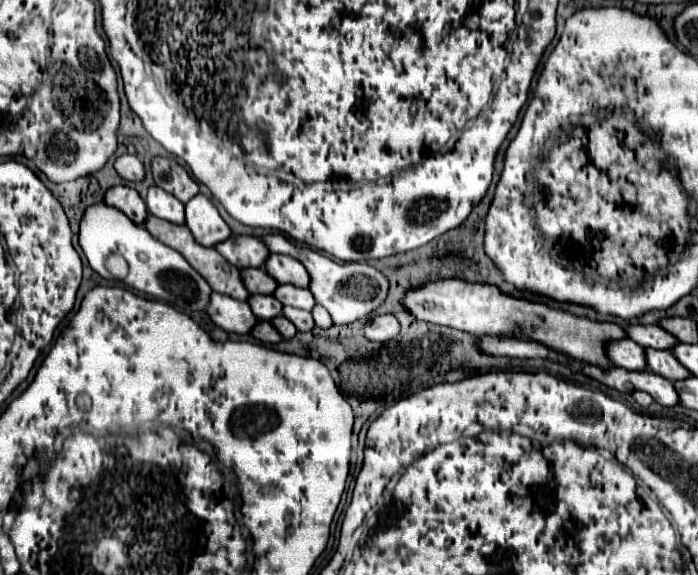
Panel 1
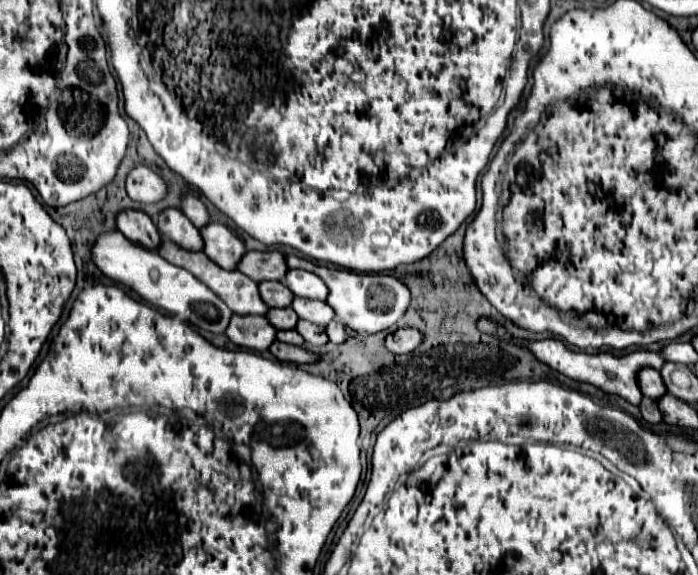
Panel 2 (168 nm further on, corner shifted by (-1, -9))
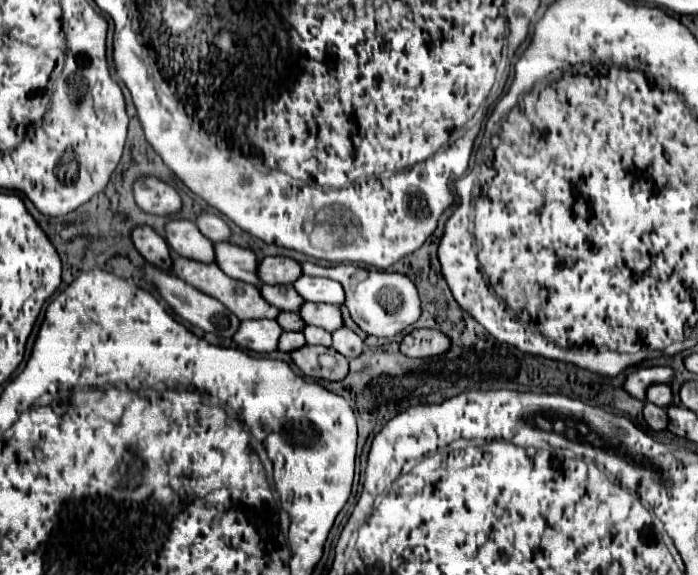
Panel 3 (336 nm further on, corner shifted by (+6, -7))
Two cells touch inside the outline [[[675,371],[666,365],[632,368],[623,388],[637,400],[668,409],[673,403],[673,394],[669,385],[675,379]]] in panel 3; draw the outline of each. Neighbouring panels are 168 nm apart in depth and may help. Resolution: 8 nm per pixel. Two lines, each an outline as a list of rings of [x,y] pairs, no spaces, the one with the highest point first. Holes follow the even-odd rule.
[[[651,365],[651,367],[632,368],[625,379],[623,388],[637,400],[646,401],[648,388],[654,384],[672,384],[676,370],[666,365]]]
[[[654,384],[648,388],[646,401],[659,406],[659,408],[668,409],[673,403],[672,395],[669,384]]]

